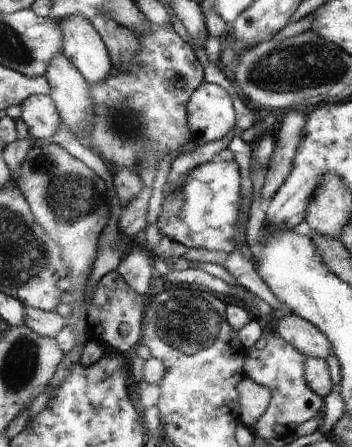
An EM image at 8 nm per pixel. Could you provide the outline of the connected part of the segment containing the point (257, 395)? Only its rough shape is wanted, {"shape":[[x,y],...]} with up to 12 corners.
{"shape":[[249,378],[239,384],[240,420],[251,429],[272,392]]}

